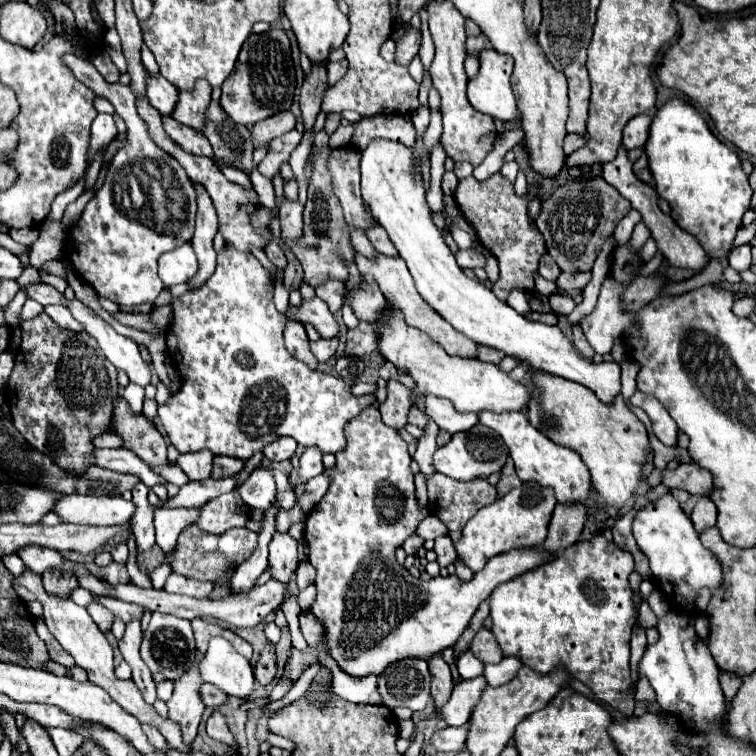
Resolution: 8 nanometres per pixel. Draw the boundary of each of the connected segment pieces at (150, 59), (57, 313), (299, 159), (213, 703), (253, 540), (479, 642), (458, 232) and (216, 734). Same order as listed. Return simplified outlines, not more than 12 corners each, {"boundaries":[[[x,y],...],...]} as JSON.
{"boundaries":[[[144,43],[141,60],[149,72],[157,74],[159,66],[153,53]],[[45,306],[61,328],[83,330],[65,306]],[[317,115],[314,127],[304,132],[291,153],[289,164],[299,187],[299,202],[307,202],[305,165],[316,134],[324,128],[326,115]],[[201,684],[203,704],[217,708],[227,702],[227,694],[211,684]],[[197,526],[165,554],[137,552],[151,574],[161,564],[195,580],[219,580],[257,548],[257,534],[233,528],[209,536]],[[481,628],[471,640],[471,652],[481,662],[503,658],[495,636]],[[451,226],[449,232],[459,248],[469,248],[477,242],[459,226]],[[217,710],[207,718],[207,734],[213,740],[237,746],[225,716]]]}

